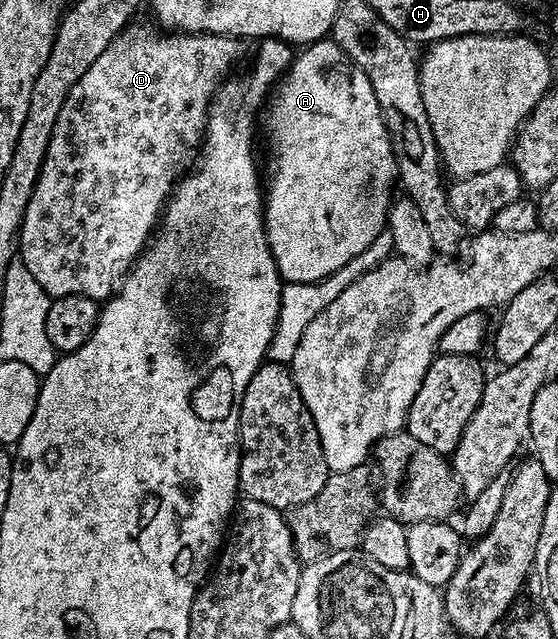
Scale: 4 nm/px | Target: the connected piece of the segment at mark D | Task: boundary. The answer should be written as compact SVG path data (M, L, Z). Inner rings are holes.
M129 24L127 29L123 29L110 43L110 47L106 47L106 51L102 51L102 55L94 59L86 75L82 75L82 79L78 79L78 83L70 87L70 95L66 95L66 103L62 103L62 111L58 111L58 119L54 123L54 131L46 147L46 159L40 168L34 195L30 195L30 203L26 207L24 221L20 225L18 257L52 299L78 295L90 297L97 303L103 303L115 294L124 274L131 269L132 262L144 252L149 244L160 220L161 212L168 198L172 196L172 190L176 188L176 182L195 162L202 144L204 126L208 123L210 102L215 98L216 91L225 78L233 72L231 71L232 64L240 57L241 42L235 37L217 33L161 31L156 27L151 29L148 25L136 24Z

